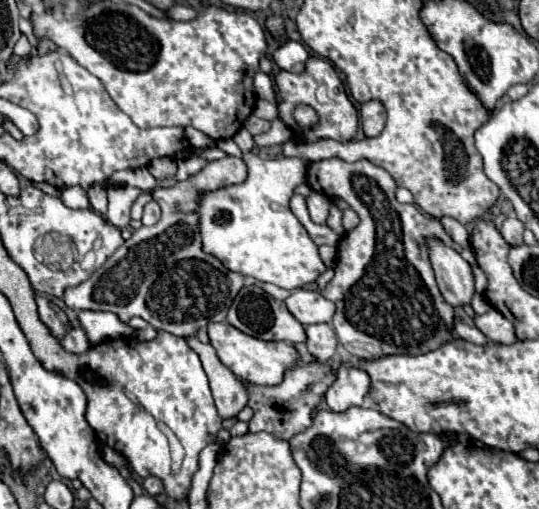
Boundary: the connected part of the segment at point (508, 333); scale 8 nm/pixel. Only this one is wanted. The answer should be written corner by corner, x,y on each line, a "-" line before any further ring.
494,308
484,316
476,316
474,324
488,340
494,340
500,344
514,344
516,342
514,326

